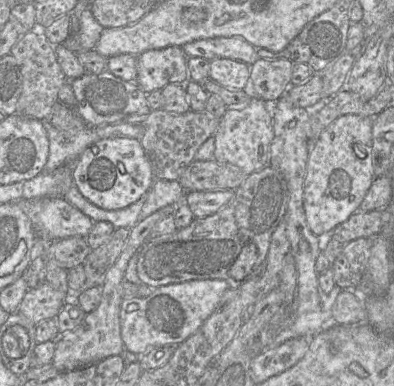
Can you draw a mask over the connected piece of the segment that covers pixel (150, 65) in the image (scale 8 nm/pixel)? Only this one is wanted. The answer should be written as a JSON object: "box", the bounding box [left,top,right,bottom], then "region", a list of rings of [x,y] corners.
{"box":[135,46,190,94],"region":[[[180,46],[147,50],[137,56],[135,83],[146,94],[170,84],[185,85],[190,80],[187,60]]]}

